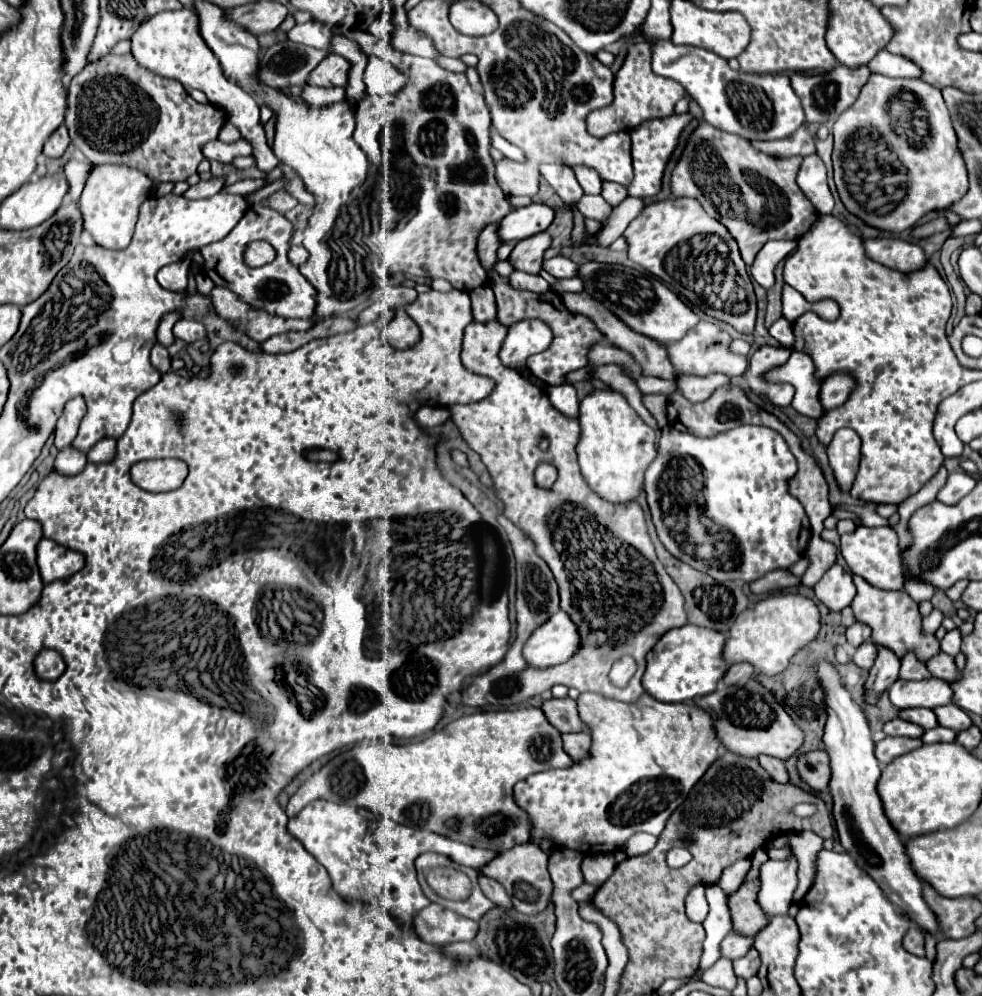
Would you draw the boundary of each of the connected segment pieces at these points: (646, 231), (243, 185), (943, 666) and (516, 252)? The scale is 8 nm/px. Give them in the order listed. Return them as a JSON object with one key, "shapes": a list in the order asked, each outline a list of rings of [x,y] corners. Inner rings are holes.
{"shapes":[[[[664,199],[664,201],[656,201],[656,203],[646,205],[644,211],[642,211],[642,213],[628,225],[628,229],[624,231],[624,239],[626,239],[626,243],[628,243],[628,259],[634,261],[634,263],[638,263],[638,265],[642,265],[646,271],[654,273],[656,277],[660,277],[666,285],[674,287],[674,291],[676,291],[680,297],[686,297],[686,301],[688,301],[690,305],[700,307],[702,311],[706,311],[706,313],[712,315],[714,319],[720,319],[720,321],[730,323],[738,333],[752,333],[752,331],[754,331],[754,321],[756,321],[756,297],[754,297],[754,289],[752,289],[752,281],[750,281],[750,275],[748,275],[748,271],[746,271],[746,265],[744,265],[744,261],[742,261],[740,253],[738,253],[738,245],[736,245],[734,237],[728,233],[728,229],[726,229],[720,221],[712,219],[712,217],[700,207],[700,203],[698,203],[696,199]]],[[[244,179],[244,181],[238,181],[234,185],[226,185],[224,191],[226,193],[238,193],[238,195],[248,195],[260,187],[264,187],[268,181],[266,179]]],[[[940,653],[936,657],[932,657],[928,663],[926,663],[928,671],[938,677],[938,679],[944,679],[948,683],[956,681],[956,677],[960,677],[960,671],[956,669],[956,663],[954,663],[954,657],[948,657],[946,653]]],[[[542,231],[542,233],[536,233],[532,237],[526,237],[524,241],[516,243],[516,247],[512,249],[508,259],[514,265],[514,269],[538,275],[540,269],[542,269],[544,251],[550,247],[550,241],[552,241],[552,237],[548,235],[548,231]]]]}

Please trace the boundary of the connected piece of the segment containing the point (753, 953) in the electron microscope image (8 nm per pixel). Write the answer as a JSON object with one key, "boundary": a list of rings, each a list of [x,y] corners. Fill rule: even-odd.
{"boundary":[[[750,949],[746,957],[733,961],[733,969],[737,977],[748,979],[758,973],[760,967],[760,953],[756,949]]]}

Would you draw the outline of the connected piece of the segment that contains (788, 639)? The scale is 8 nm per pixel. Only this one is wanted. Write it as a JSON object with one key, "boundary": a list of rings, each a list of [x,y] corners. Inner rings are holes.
{"boundary":[[[774,593],[766,599],[758,601],[752,609],[740,613],[736,623],[728,633],[728,641],[724,647],[724,659],[728,665],[748,661],[760,673],[776,675],[784,671],[790,659],[810,641],[818,637],[820,631],[820,613],[812,599],[796,593]]]}

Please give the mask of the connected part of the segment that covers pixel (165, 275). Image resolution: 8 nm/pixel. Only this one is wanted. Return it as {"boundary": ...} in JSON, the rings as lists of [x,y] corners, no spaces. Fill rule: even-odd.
{"boundary":[[[182,259],[158,271],[158,283],[168,291],[184,291],[188,285],[188,269],[190,259]]]}

